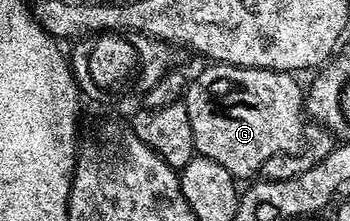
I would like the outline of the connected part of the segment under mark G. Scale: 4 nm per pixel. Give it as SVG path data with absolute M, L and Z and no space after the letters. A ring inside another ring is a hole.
M213 62L197 79L189 82L183 102L190 113L190 129L194 129L194 145L197 155L205 155L210 161L218 161L237 180L251 180L259 176L262 165L274 153L295 151L304 137L306 126L306 91L295 74L271 71L261 67L235 67L229 63Z

